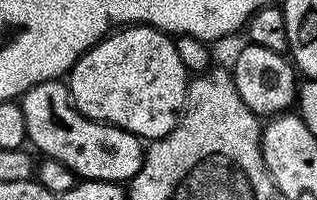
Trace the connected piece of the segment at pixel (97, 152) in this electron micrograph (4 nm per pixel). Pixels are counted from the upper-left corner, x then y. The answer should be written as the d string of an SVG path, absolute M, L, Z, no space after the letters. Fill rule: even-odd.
M63 81L43 82L30 88L19 99L26 116L28 142L41 150L44 158L53 158L70 168L77 179L127 183L142 168L145 143L129 130L108 122L95 122L72 105L72 96Z

